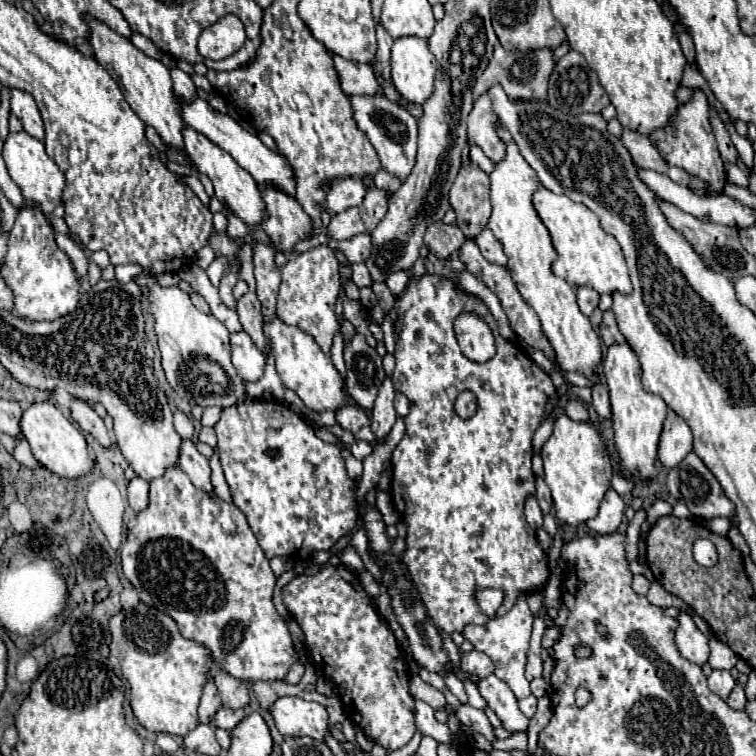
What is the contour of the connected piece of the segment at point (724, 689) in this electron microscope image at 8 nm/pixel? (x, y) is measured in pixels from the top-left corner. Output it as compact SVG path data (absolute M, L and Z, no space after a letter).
M712 671L712 675L708 677L708 687L712 693L716 693L720 699L728 699L730 691L734 689L736 681L730 675L730 671Z

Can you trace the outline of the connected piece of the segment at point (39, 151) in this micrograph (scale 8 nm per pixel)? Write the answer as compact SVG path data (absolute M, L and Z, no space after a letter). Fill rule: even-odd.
M26 131L8 133L8 137L4 141L4 161L6 161L12 181L20 187L20 191L28 203L38 203L44 213L52 213L54 207L60 205L60 197L62 197L62 189L64 189L64 173L46 155L44 145L38 139L30 137Z

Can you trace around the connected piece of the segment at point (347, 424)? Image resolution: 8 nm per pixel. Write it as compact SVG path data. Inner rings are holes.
M348 403L340 411L336 411L336 421L338 421L338 425L342 425L342 429L358 433L360 427L370 425L370 415L366 411L362 411L358 405Z

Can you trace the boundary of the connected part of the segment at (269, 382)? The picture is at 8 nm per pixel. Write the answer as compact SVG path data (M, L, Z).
M266 339L266 355L268 355L268 363L266 363L264 377L256 383L246 383L248 397L282 401L284 399L284 385L282 385L282 381L276 373L276 367L274 367L274 355L272 355L272 347L270 347L270 339Z

